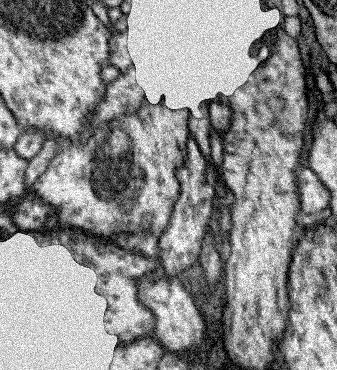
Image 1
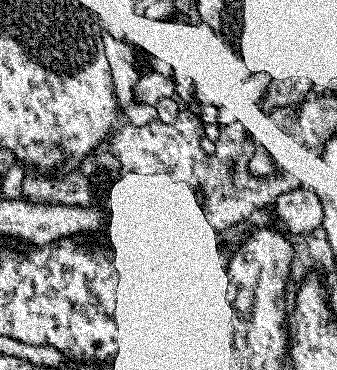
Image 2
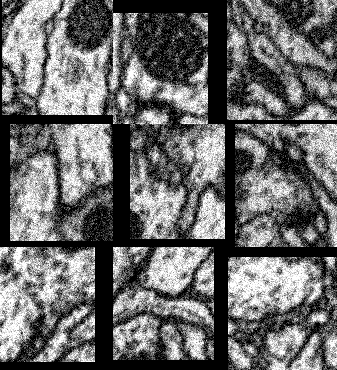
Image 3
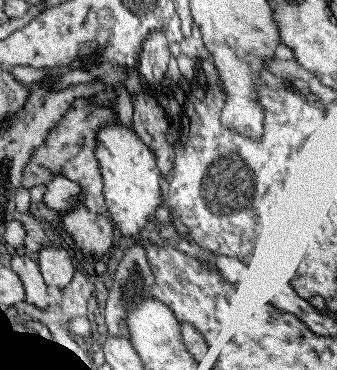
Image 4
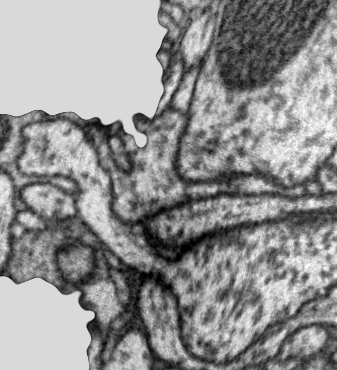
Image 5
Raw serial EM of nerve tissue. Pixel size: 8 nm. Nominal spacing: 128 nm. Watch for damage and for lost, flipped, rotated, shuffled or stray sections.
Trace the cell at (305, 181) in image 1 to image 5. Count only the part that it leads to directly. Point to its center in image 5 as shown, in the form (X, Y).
(44, 200)

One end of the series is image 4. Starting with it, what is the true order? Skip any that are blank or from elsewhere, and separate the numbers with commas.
4, 3, 1, 2, 5

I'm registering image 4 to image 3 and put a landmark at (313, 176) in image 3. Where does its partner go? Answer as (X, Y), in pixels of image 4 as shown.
(20, 133)

